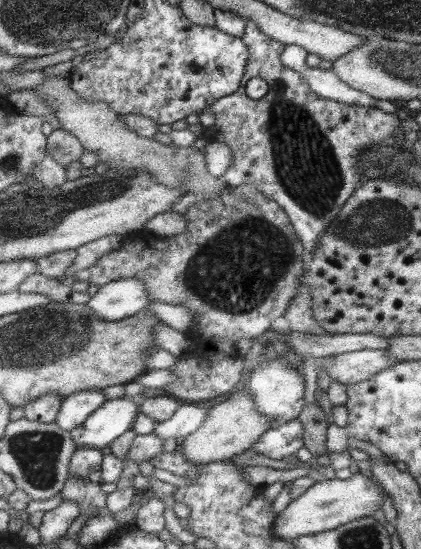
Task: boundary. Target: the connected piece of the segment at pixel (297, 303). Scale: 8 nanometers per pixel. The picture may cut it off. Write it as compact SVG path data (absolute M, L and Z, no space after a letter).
M305 285L299 287L295 293L295 298L291 299L290 306L283 313L283 318L289 323L289 331L304 332L307 335L331 333L323 330L315 322L315 318L311 314L311 294Z

